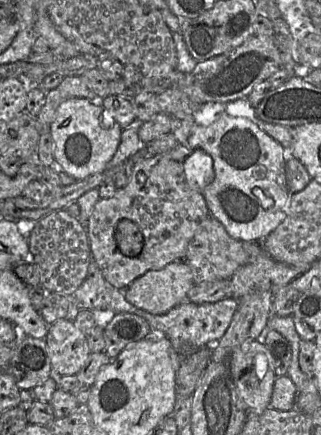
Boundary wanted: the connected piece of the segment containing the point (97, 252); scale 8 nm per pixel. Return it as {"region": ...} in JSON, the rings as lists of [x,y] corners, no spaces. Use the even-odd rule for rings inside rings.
{"region":[[[172,151],[136,164],[129,182],[109,198],[100,198],[86,231],[92,259],[103,277],[119,289],[127,288],[148,271],[183,261],[200,224],[210,215],[204,196],[186,177],[186,158],[175,160]]]}

